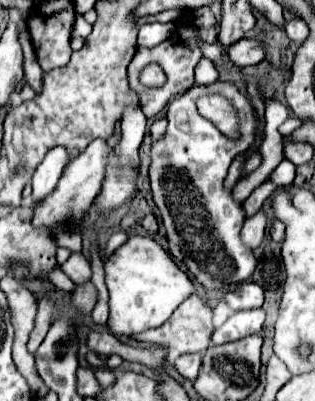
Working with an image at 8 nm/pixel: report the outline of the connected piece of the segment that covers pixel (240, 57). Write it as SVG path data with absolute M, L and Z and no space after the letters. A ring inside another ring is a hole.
M240 40L228 48L228 58L238 68L252 66L264 60L264 46L258 40Z

